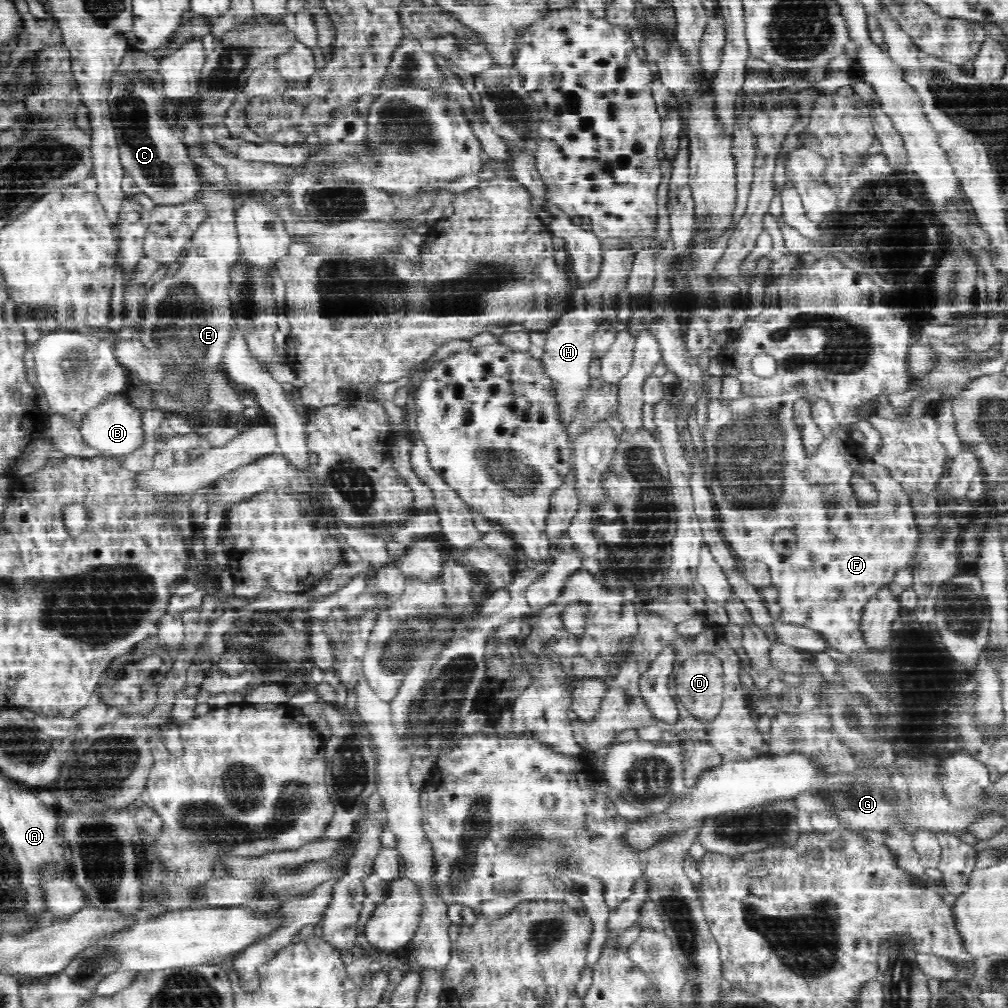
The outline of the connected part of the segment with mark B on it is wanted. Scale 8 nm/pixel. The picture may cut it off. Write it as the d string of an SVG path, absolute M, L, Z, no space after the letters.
M123 394L113 396L110 400L91 408L80 431L83 440L90 448L100 452L104 457L113 458L120 465L126 463L128 456L134 455L148 442L142 410L134 408Z

